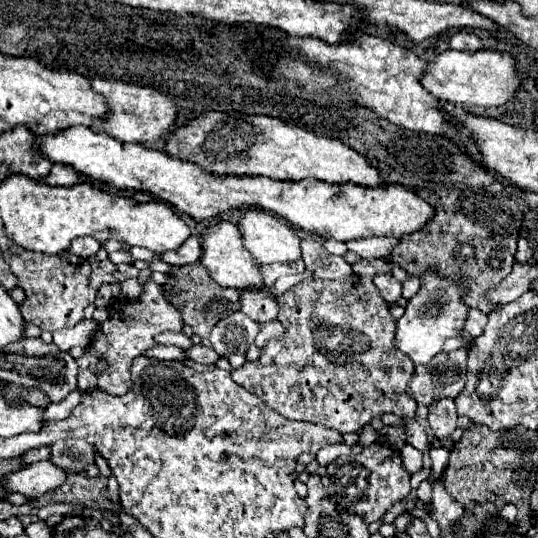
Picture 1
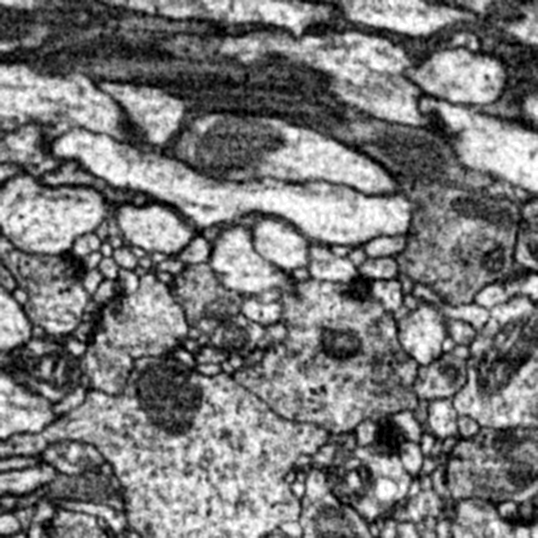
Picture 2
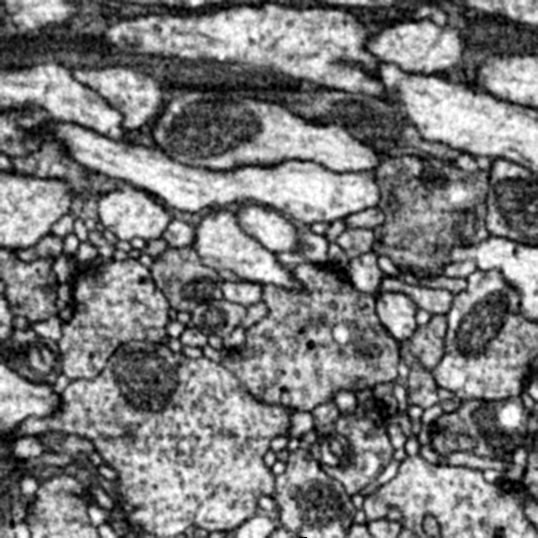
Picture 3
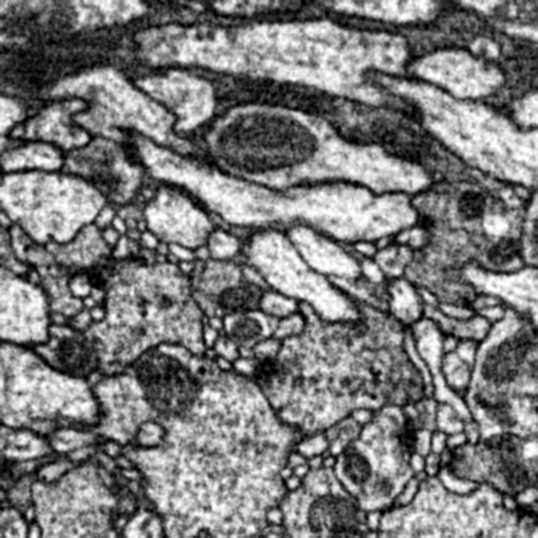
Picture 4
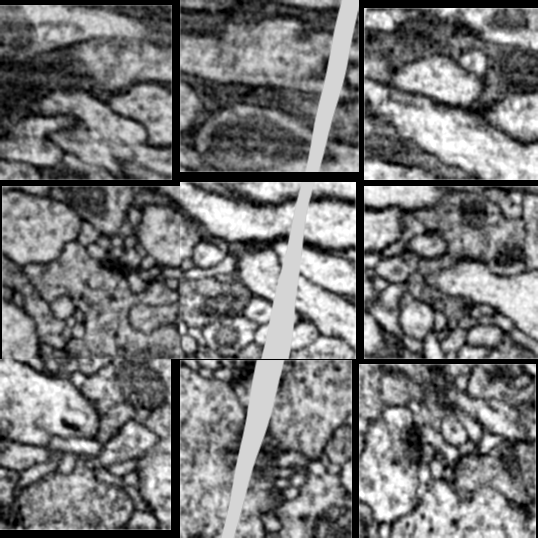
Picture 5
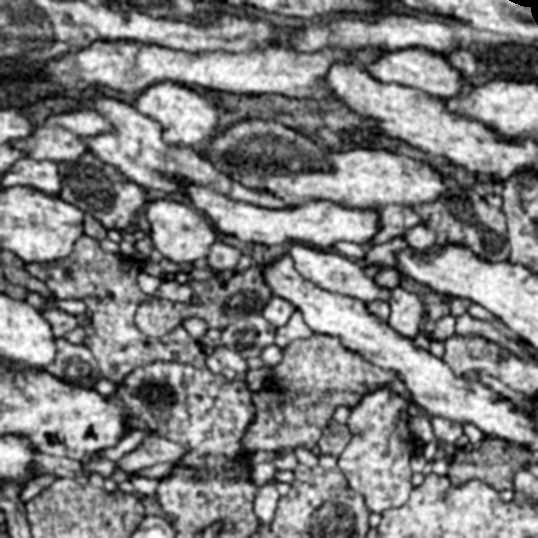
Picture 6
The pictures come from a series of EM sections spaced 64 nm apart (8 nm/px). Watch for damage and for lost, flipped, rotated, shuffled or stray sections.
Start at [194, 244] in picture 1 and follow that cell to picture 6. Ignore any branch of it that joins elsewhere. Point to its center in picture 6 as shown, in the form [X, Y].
[223, 257]

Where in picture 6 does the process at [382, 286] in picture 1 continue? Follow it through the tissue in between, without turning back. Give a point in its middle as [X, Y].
[407, 311]

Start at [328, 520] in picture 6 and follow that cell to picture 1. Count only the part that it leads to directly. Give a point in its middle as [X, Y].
[339, 535]

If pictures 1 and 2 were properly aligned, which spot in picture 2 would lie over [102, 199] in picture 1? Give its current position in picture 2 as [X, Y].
[102, 199]

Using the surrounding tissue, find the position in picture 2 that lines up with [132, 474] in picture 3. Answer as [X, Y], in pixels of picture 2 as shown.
[148, 490]

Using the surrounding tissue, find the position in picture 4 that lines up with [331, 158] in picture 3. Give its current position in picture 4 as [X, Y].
[374, 178]

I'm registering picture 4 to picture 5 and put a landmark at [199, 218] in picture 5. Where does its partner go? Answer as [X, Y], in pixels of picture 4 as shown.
[219, 207]

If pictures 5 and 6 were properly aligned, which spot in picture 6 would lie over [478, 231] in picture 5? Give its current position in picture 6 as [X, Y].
[463, 222]

